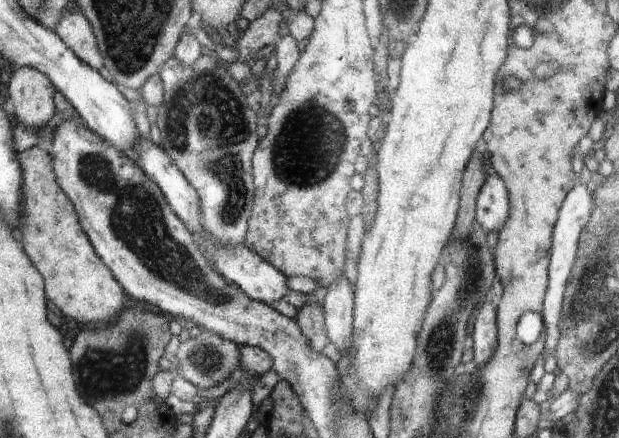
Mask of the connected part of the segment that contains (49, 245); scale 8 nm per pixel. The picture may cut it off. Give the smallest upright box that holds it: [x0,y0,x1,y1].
[17,147,124,327]

